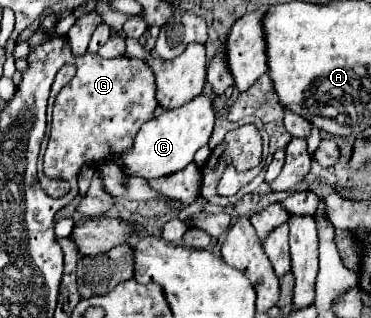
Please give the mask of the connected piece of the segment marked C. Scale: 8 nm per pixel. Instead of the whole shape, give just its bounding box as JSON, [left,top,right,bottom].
[117,95,215,179]

